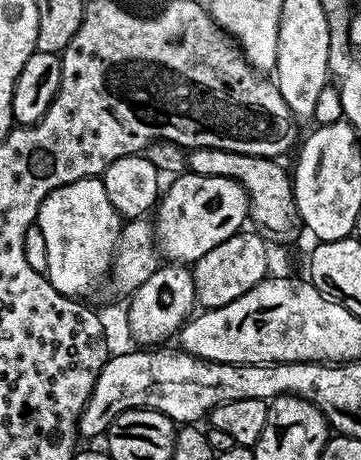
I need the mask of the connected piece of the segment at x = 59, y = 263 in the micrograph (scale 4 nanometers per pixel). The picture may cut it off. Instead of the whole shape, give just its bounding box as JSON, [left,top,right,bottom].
[36,179,122,298]

